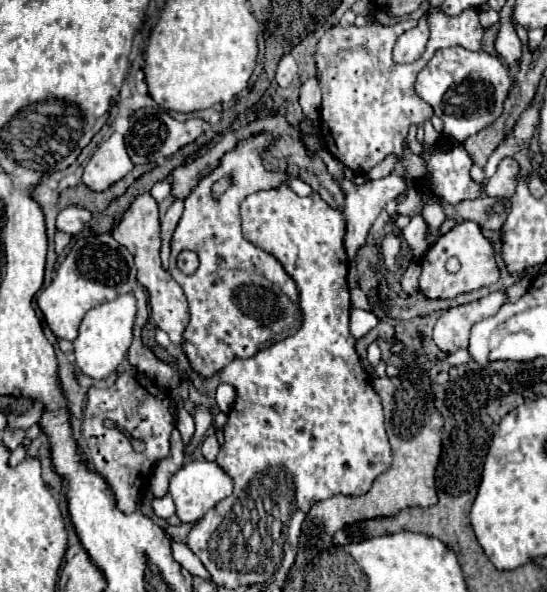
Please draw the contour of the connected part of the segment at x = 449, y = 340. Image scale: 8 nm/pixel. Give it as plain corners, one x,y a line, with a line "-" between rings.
498,290
472,304
456,306
456,308
442,312
434,326
436,346
446,352
456,352
460,348
468,348
470,328
476,322
494,316
500,310
500,306
506,302
508,302
506,290

